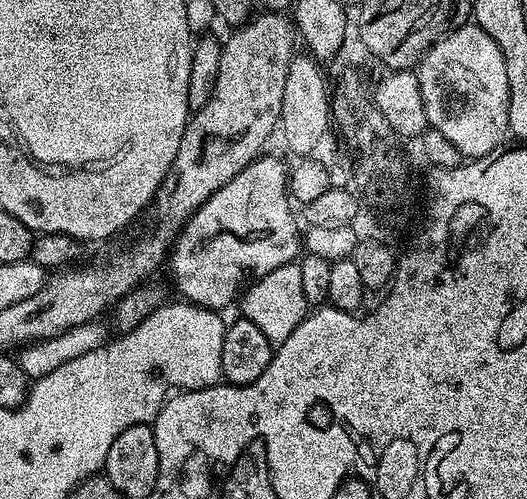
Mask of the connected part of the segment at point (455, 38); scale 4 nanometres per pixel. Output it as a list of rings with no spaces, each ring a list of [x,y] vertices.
[[[468,22],[464,28],[459,28],[456,32],[448,31],[438,45],[438,52],[439,60],[433,61],[431,68],[439,72],[439,76],[424,75],[419,81],[423,91],[428,125],[434,131],[445,134],[445,138],[449,138],[449,142],[457,146],[457,150],[464,158],[483,158],[500,151],[504,147],[503,139],[511,132],[509,122],[511,86],[507,73],[507,60],[497,46],[497,42],[493,42],[493,38],[484,28],[474,22]]]

